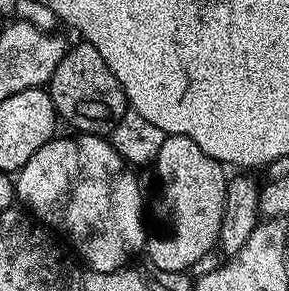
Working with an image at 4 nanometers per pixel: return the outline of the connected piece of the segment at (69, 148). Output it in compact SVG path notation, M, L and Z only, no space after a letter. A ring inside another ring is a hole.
M81 132L73 136L75 138L51 138L40 152L36 152L36 156L32 156L32 160L28 160L28 164L17 171L16 198L41 225L59 235L66 234L67 240L74 245L73 253L78 253L91 271L112 273L123 269L129 263L126 261L146 245L148 226L142 223L142 190L134 179L134 170L118 154L110 140Z

